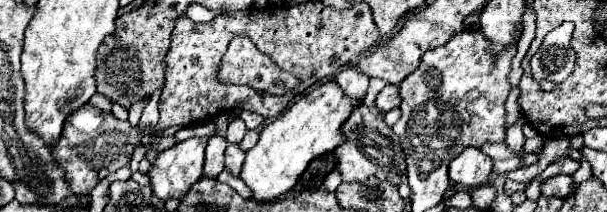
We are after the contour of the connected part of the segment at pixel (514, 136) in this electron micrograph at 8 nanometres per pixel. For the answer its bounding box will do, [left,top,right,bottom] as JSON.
[505,116,527,152]

